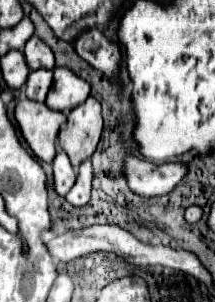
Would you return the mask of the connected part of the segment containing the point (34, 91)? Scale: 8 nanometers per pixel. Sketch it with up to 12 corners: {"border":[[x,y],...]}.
{"border":[[35,70],[25,84],[25,96],[45,102],[53,72]]}

